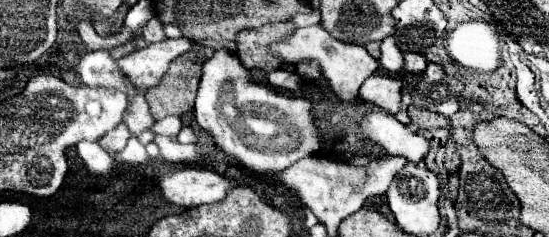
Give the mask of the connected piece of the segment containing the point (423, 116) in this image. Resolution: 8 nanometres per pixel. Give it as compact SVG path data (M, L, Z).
M413 105L408 107L407 112L411 118L409 128L416 126L423 130L433 130L433 126L446 126L448 129L451 127L449 117L442 117L442 115L436 115L434 112L422 110Z

